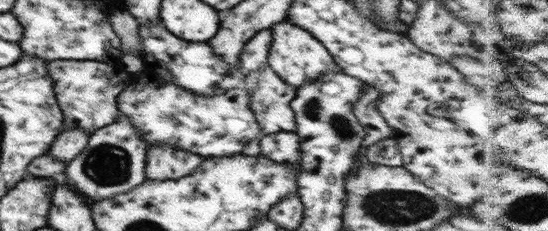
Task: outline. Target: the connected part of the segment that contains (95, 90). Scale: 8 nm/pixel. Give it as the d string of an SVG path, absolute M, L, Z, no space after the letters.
M65 60L47 62L47 72L55 82L55 94L59 108L65 114L65 130L82 128L87 132L113 124L120 114L117 99L124 88L129 87L129 72L119 62L105 63L93 60Z

